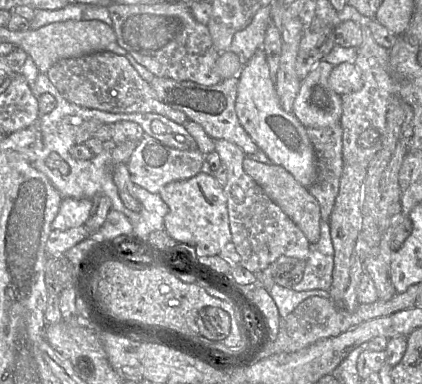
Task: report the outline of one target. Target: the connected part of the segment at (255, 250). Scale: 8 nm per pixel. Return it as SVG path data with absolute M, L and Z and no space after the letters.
M214 141L215 152L227 170L224 194L231 231L231 242L240 255L240 266L252 273L261 272L281 256L306 261L310 243L293 221L264 193L261 187L243 169L245 153L232 142Z

